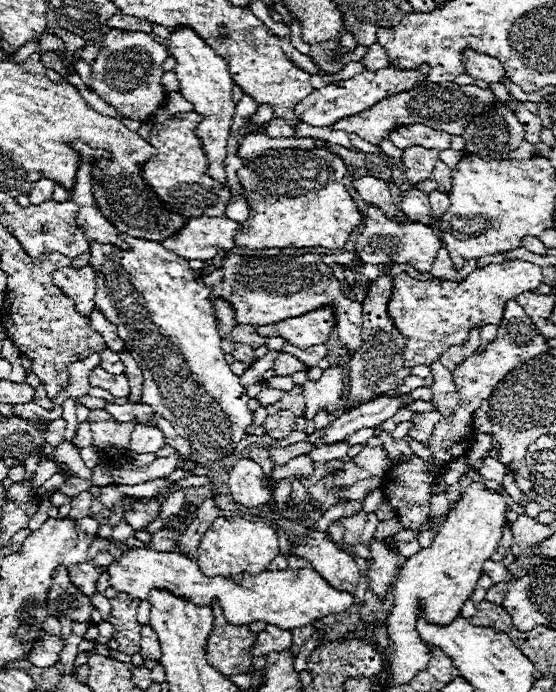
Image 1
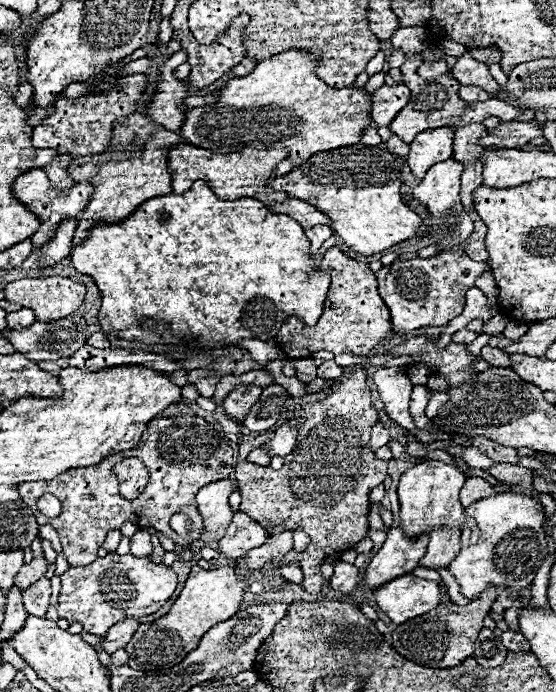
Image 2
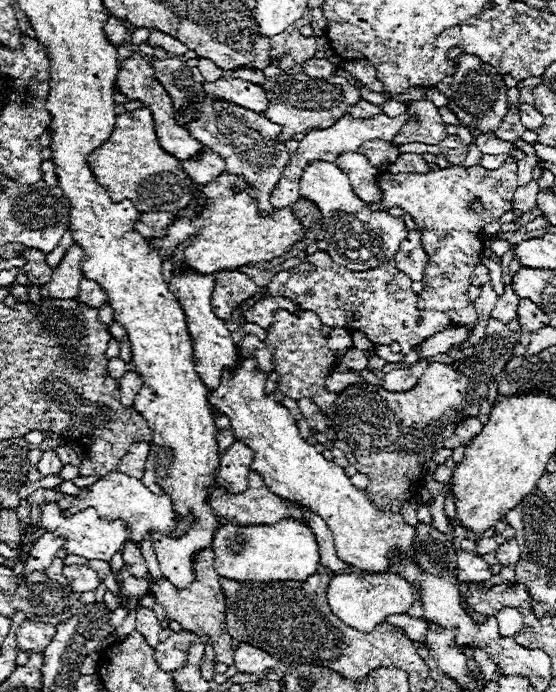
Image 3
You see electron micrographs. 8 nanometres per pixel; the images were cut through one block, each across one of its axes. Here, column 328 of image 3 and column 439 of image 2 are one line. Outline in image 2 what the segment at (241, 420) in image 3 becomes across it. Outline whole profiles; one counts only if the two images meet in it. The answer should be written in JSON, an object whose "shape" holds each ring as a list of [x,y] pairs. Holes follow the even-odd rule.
{"shape":[[[428,460],[424,464],[416,464],[400,476],[398,496],[400,496],[400,526],[410,534],[410,538],[418,538],[418,534],[430,534],[440,528],[458,530],[464,522],[464,510],[460,506],[460,488],[464,486],[464,474],[450,464],[440,460]]]}

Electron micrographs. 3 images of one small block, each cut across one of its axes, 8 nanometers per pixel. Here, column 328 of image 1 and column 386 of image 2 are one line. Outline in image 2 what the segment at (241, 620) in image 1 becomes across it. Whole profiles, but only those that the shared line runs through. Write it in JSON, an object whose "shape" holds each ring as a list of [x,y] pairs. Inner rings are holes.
{"shape":[[[414,574],[396,578],[374,592],[380,610],[390,616],[394,624],[422,616],[444,600],[450,600],[448,590],[440,582],[422,580]]]}

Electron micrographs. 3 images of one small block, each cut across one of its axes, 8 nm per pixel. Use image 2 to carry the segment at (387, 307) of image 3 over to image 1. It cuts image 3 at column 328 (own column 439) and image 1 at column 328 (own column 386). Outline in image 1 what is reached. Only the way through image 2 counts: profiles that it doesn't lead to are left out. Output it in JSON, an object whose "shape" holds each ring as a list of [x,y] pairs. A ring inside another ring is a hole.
{"shape":[[[320,254],[302,256],[226,256],[218,270],[212,270],[204,280],[212,288],[212,298],[226,298],[236,312],[238,324],[272,324],[286,318],[304,316],[316,308],[334,308],[334,330],[352,356],[362,346],[362,302],[346,296],[332,268],[322,262]]]}

